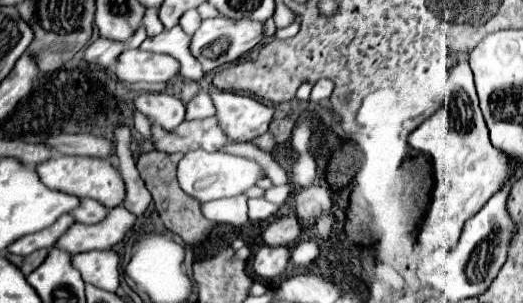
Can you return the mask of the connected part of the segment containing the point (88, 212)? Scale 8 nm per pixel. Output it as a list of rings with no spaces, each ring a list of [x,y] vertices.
[[[81,199],[81,205],[77,209],[73,209],[71,213],[79,223],[99,223],[107,217],[105,205],[101,205],[99,201],[93,201],[93,199]]]

